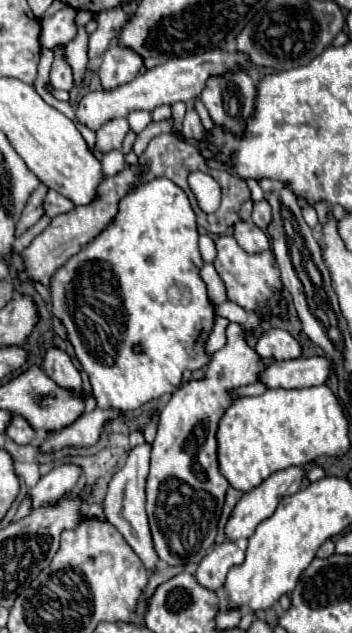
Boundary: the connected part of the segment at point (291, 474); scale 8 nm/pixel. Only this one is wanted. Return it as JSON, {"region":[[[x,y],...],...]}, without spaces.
{"region":[[[307,465],[307,467],[289,467],[289,469],[281,469],[277,473],[273,473],[269,479],[265,479],[259,487],[243,493],[243,497],[237,501],[237,505],[233,507],[233,513],[229,517],[229,521],[225,523],[225,537],[231,539],[231,541],[239,541],[239,539],[249,539],[251,533],[255,531],[255,527],[273,515],[273,511],[277,509],[279,501],[287,495],[293,495],[299,491],[301,487],[301,481],[303,477],[307,475],[307,471],[311,469],[313,465]]]}

